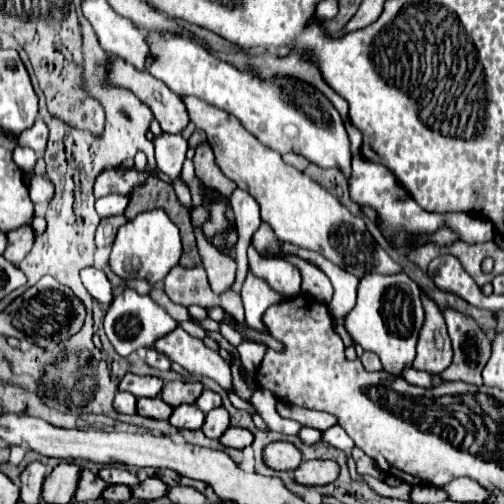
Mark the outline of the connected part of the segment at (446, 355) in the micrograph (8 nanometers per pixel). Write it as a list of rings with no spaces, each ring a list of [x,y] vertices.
[[[422,294],[422,298],[424,298],[426,322],[424,328],[420,330],[414,368],[430,374],[442,374],[452,362],[452,344],[446,332],[446,322],[442,312],[428,296]]]

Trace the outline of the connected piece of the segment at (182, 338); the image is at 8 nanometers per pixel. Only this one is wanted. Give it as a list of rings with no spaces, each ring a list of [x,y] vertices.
[[[180,326],[164,338],[156,340],[156,350],[168,356],[172,362],[180,364],[190,374],[208,376],[224,390],[234,390],[230,366],[226,364],[226,360],[216,350],[208,348],[202,340],[192,338]]]

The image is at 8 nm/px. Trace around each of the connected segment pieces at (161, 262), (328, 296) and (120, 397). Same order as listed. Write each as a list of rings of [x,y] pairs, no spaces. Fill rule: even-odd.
[[[150,210],[138,214],[134,220],[118,228],[112,254],[110,254],[110,268],[122,280],[140,278],[154,286],[158,280],[164,280],[166,274],[178,264],[180,254],[182,254],[182,242],[176,224],[170,222],[164,210]]]
[[[288,256],[286,260],[300,268],[300,272],[302,272],[302,292],[304,294],[308,294],[308,296],[312,296],[312,298],[316,298],[318,302],[324,302],[324,304],[328,304],[332,300],[334,290],[332,290],[332,284],[330,284],[326,274],[322,274],[318,268],[310,266],[308,262],[304,262],[296,256],[294,258]]]
[[[118,392],[114,398],[114,408],[122,414],[136,414],[136,398],[128,392]]]

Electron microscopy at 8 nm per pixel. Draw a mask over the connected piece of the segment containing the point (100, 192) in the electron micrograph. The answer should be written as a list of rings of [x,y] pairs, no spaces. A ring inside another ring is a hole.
[[[108,168],[104,170],[96,182],[94,182],[94,196],[100,198],[100,196],[106,196],[110,192],[114,194],[130,194],[136,186],[144,184],[148,178],[146,172],[140,172],[140,170],[114,170],[114,168]]]

